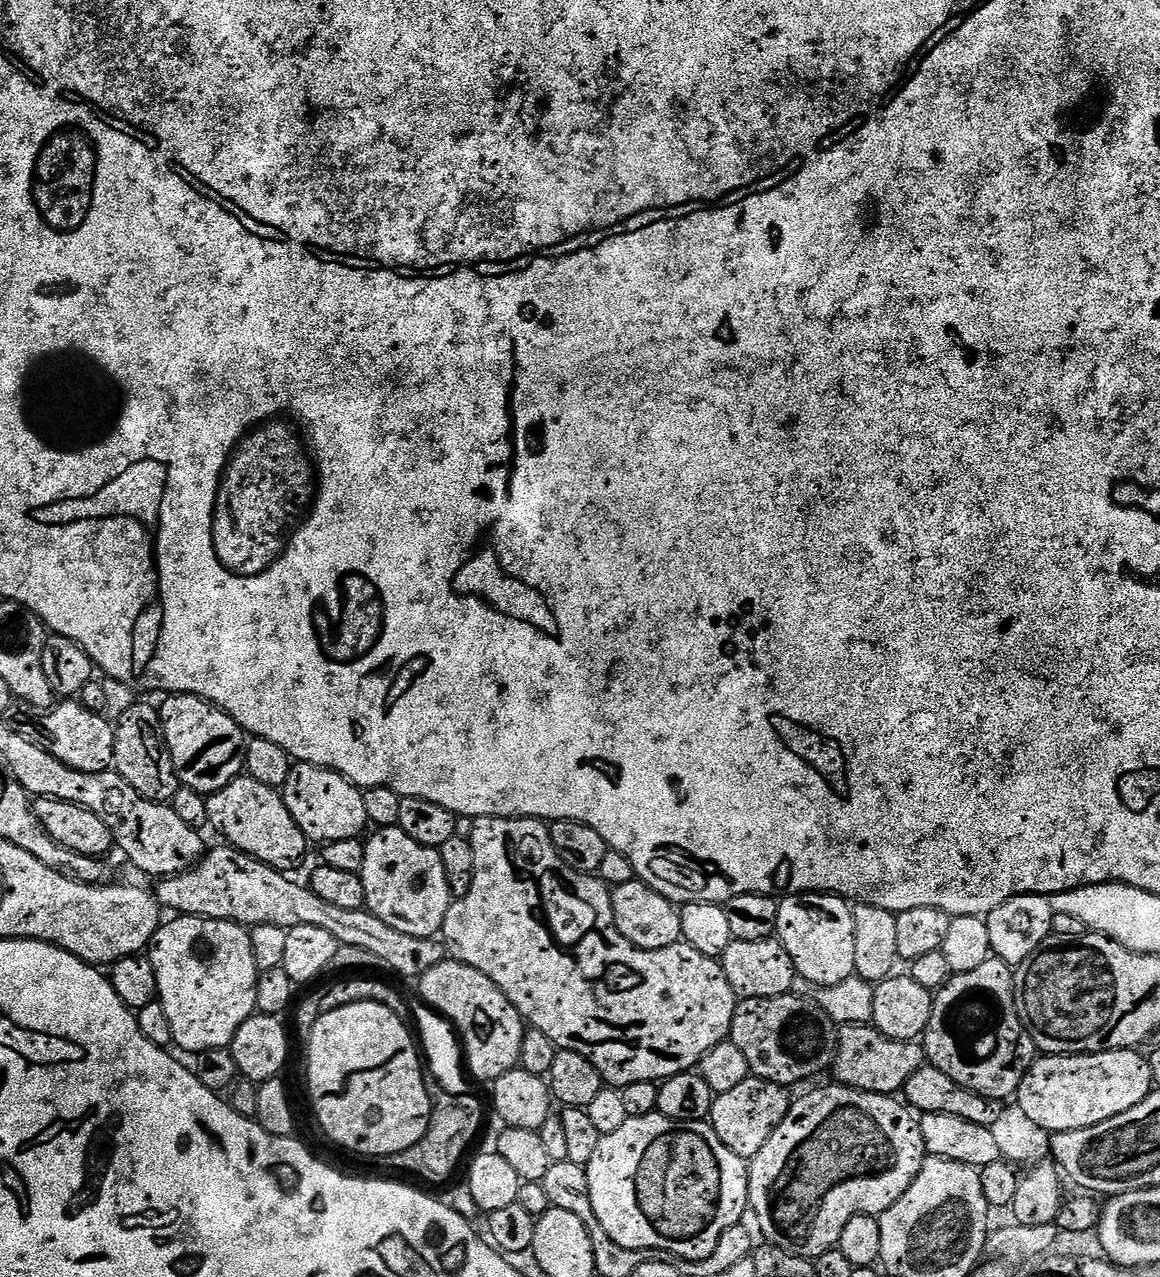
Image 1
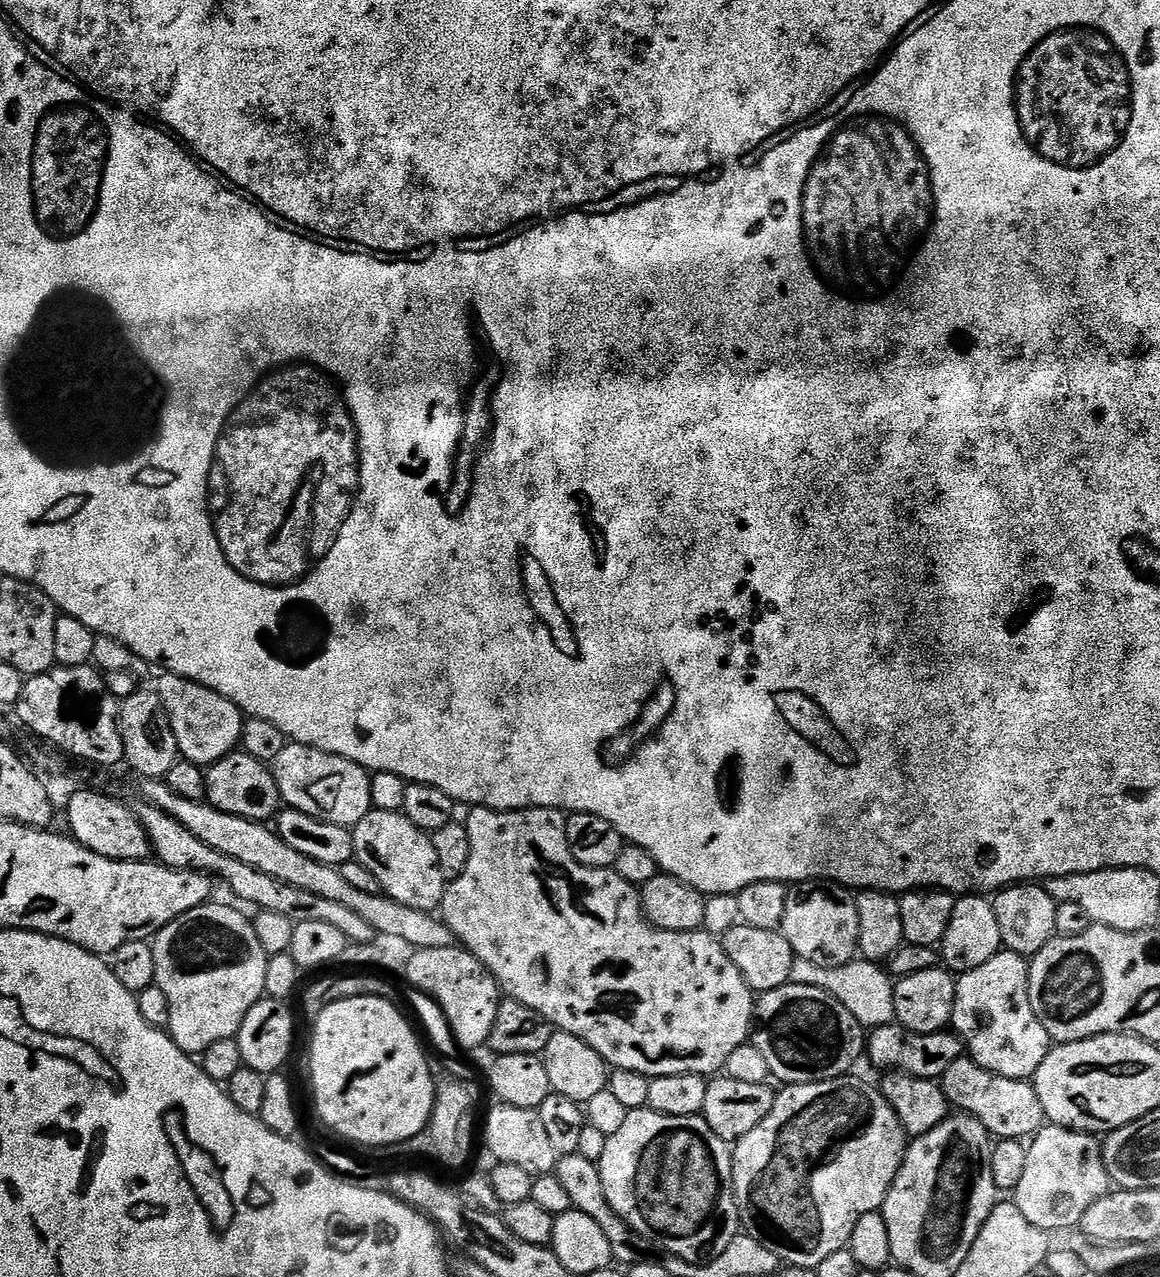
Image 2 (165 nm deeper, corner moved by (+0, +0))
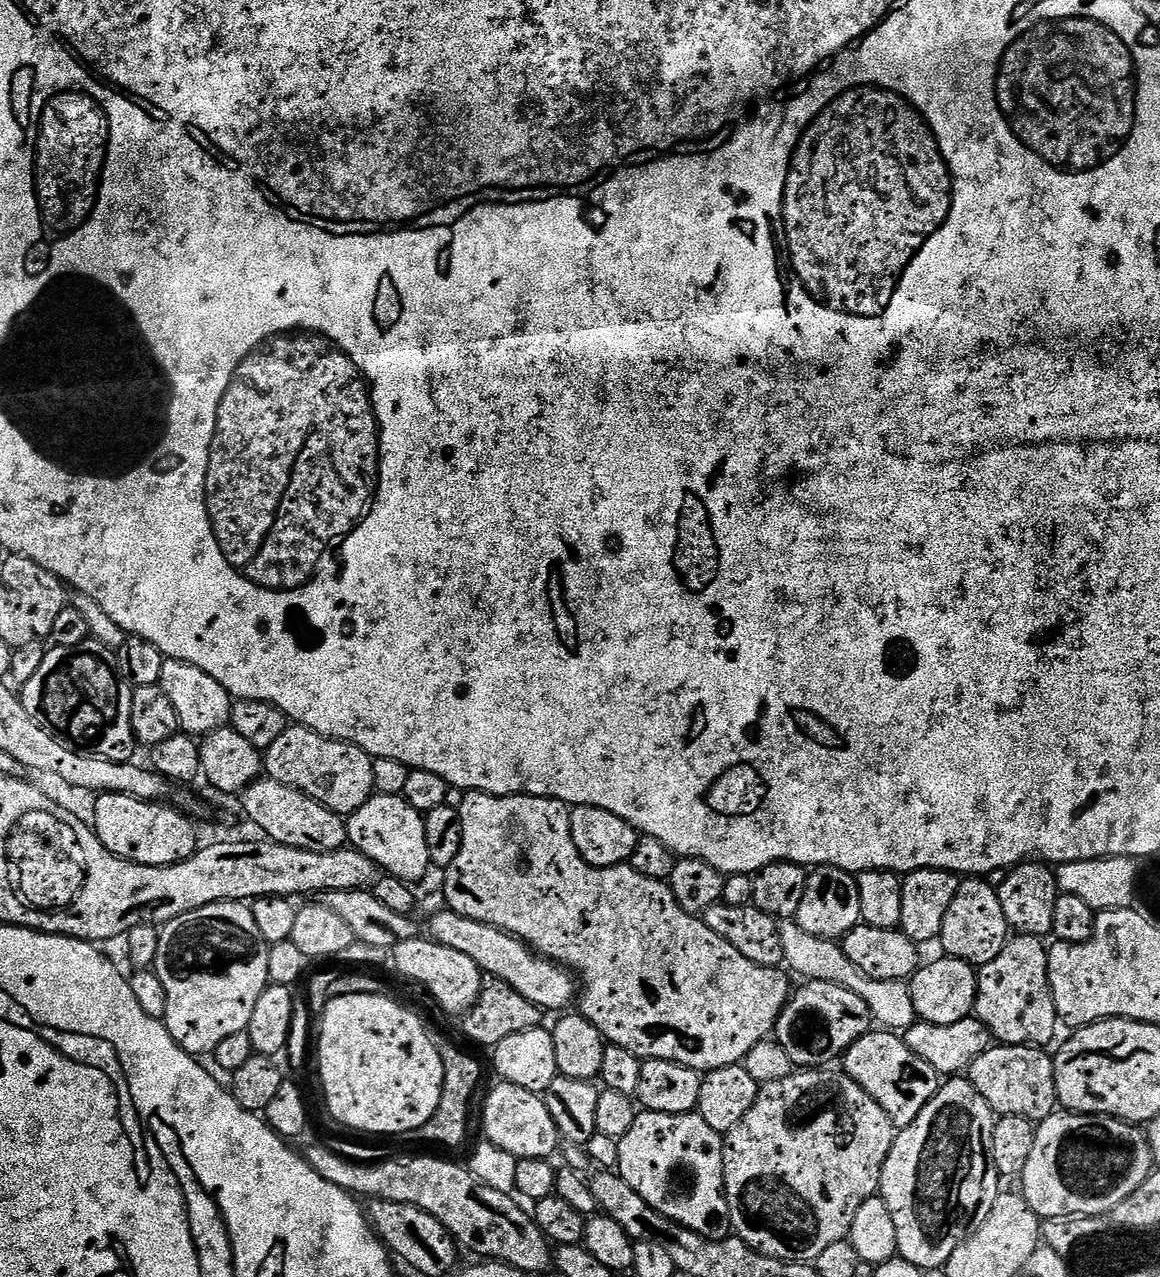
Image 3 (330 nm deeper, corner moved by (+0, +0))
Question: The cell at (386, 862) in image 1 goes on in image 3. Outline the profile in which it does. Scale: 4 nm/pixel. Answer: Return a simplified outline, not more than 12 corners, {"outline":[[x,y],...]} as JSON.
{"outline":[[372,795],[347,817],[348,844],[405,882],[427,874],[424,816]]}

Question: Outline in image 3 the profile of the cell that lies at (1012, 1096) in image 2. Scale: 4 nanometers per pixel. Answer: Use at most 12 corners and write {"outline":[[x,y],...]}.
{"outline":[[1043,1047],[986,1049],[966,1079],[997,1117],[1057,1111]]}

